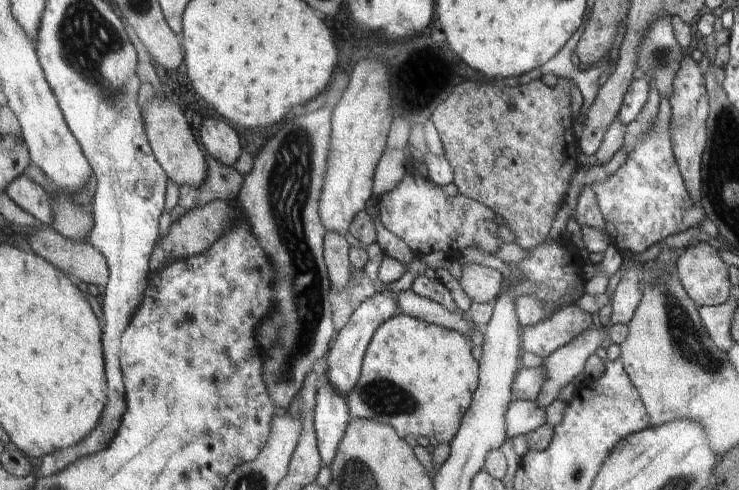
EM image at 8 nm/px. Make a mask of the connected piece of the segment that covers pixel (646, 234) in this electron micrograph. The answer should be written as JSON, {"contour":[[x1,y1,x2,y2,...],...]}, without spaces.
{"contour":[[659,97,658,113,639,143,626,156,626,161,604,181,590,184,611,243,622,253,641,254,655,242,683,230,697,228,706,219,685,190,670,147,670,106]]}

